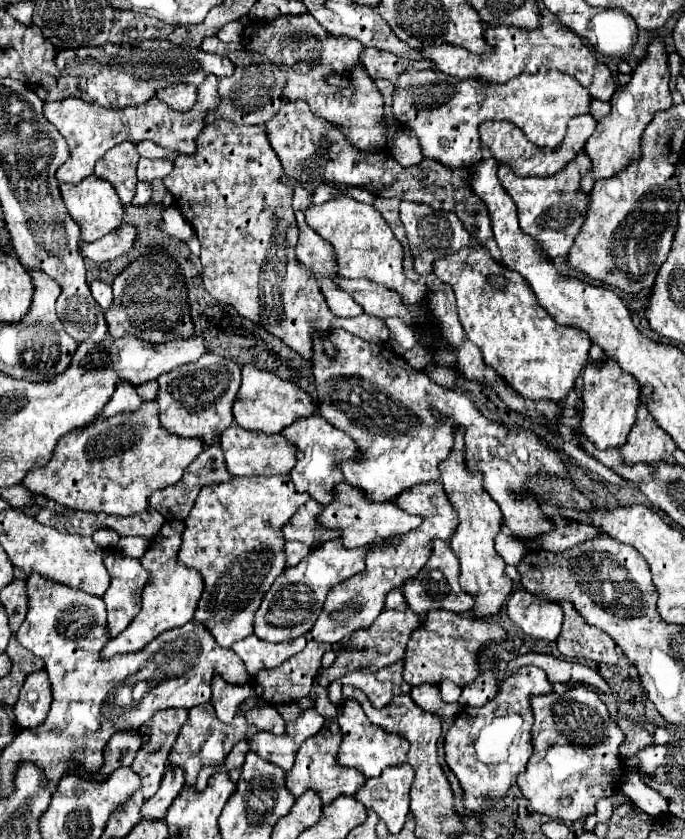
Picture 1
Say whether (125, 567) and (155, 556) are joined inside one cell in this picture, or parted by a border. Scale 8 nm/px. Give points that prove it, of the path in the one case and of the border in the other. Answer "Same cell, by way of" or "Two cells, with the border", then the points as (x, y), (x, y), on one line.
Two cells, with the border (130, 622), (140, 613), (142, 592), (150, 583), (151, 578), (148, 570), (142, 566), (141, 559)

